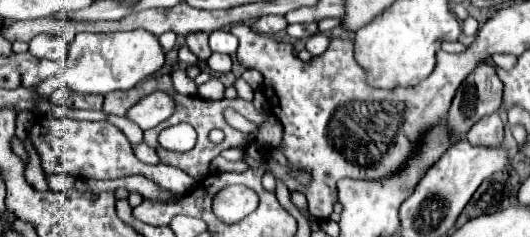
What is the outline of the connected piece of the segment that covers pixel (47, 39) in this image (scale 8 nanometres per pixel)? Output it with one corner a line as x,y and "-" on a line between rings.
39,33
29,41
29,53
33,53
35,57
45,57
45,59
55,59
55,61
63,61
69,55
69,45
65,45
65,41
61,41
55,35
49,33

